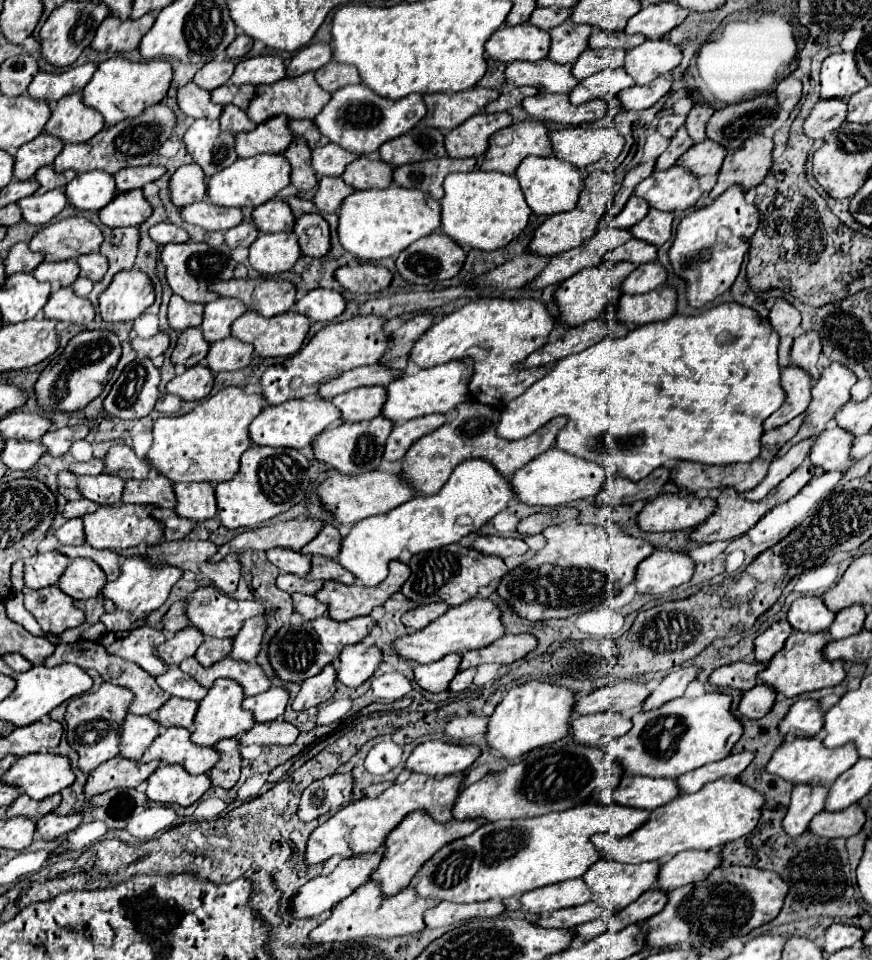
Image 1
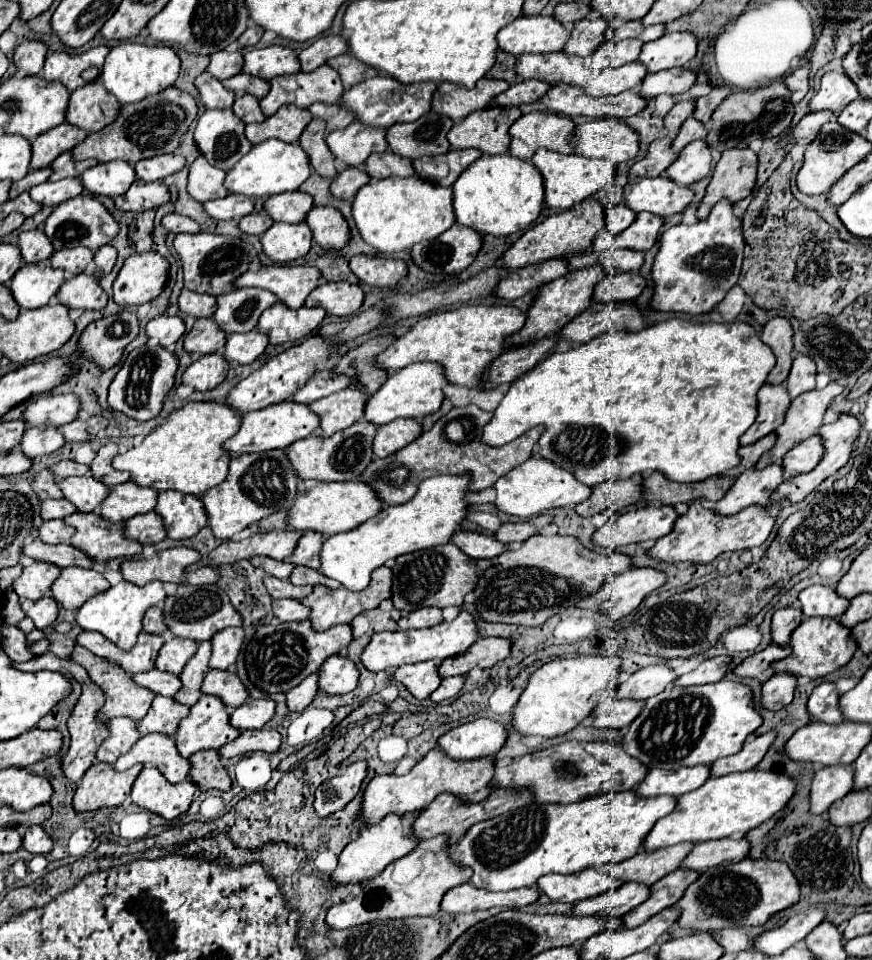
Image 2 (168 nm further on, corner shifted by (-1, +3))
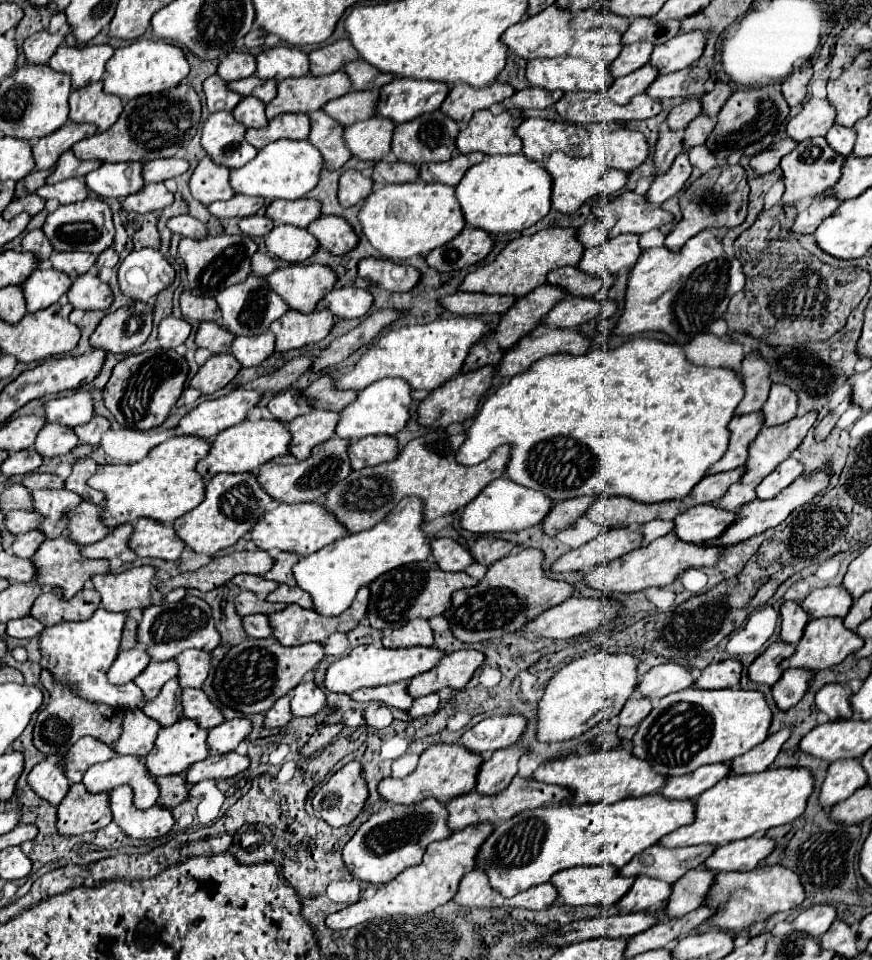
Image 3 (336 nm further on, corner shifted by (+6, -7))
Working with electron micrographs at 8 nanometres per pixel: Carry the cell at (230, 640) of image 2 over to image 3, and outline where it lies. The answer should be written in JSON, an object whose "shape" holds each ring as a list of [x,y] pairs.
{"shape":[[[186,649],[182,655],[176,657],[180,665],[178,679],[182,687],[202,687],[202,683],[208,679],[208,673],[212,669],[212,653],[210,651],[198,651],[198,649]]]}

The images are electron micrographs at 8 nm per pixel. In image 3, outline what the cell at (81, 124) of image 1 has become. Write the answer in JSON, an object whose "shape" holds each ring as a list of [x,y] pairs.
{"shape":[[[102,81],[90,83],[90,85],[82,87],[82,89],[72,91],[72,95],[70,95],[70,121],[72,123],[92,123],[92,125],[98,127],[98,133],[104,133],[118,119],[118,115],[122,113],[122,107],[124,105],[122,105],[122,101],[118,97],[106,95],[102,91]]]}

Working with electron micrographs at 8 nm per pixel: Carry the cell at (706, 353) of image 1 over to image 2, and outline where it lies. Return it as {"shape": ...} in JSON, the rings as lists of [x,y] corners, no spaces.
{"shape":[[[667,319],[661,323],[655,323],[643,331],[637,333],[609,333],[595,337],[589,343],[579,345],[577,349],[567,349],[567,351],[553,351],[549,357],[539,361],[531,371],[527,371],[521,379],[515,379],[509,387],[509,391],[503,395],[499,407],[493,411],[491,421],[483,429],[483,443],[491,447],[501,447],[513,439],[517,439],[523,431],[543,425],[545,431],[537,443],[535,455],[541,459],[553,461],[557,467],[567,469],[577,477],[577,481],[583,481],[583,485],[593,487],[603,481],[613,481],[613,479],[629,479],[633,473],[653,473],[659,471],[667,479],[677,481],[677,483],[693,483],[693,481],[705,481],[713,475],[719,475],[723,471],[729,471],[739,465],[739,437],[751,427],[751,423],[757,417],[757,391],[765,385],[765,379],[769,371],[775,367],[776,357],[773,351],[761,343],[759,335],[751,331],[747,323],[703,323],[703,325],[693,325],[683,319]]]}

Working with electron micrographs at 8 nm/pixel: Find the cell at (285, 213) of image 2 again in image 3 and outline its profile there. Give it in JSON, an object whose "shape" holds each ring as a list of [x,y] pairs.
{"shape":[[[296,199],[296,201],[272,201],[266,207],[266,217],[276,225],[286,223],[294,227],[308,227],[320,215],[320,203],[314,199]]]}

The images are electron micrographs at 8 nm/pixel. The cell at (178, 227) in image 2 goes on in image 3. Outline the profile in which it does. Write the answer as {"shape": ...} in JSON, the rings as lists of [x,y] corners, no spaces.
{"shape":[[[190,215],[172,217],[168,221],[168,229],[176,235],[182,235],[182,237],[192,237],[192,239],[204,239],[206,237],[206,227],[202,223],[198,223],[198,219],[194,221]]]}

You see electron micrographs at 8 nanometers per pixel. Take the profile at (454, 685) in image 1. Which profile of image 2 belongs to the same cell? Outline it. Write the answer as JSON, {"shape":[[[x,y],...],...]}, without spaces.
{"shape":[[[449,677],[449,679],[443,679],[441,685],[429,695],[429,699],[433,703],[441,703],[445,699],[451,699],[451,697],[455,697],[461,691],[463,683],[465,683],[465,677]]]}

